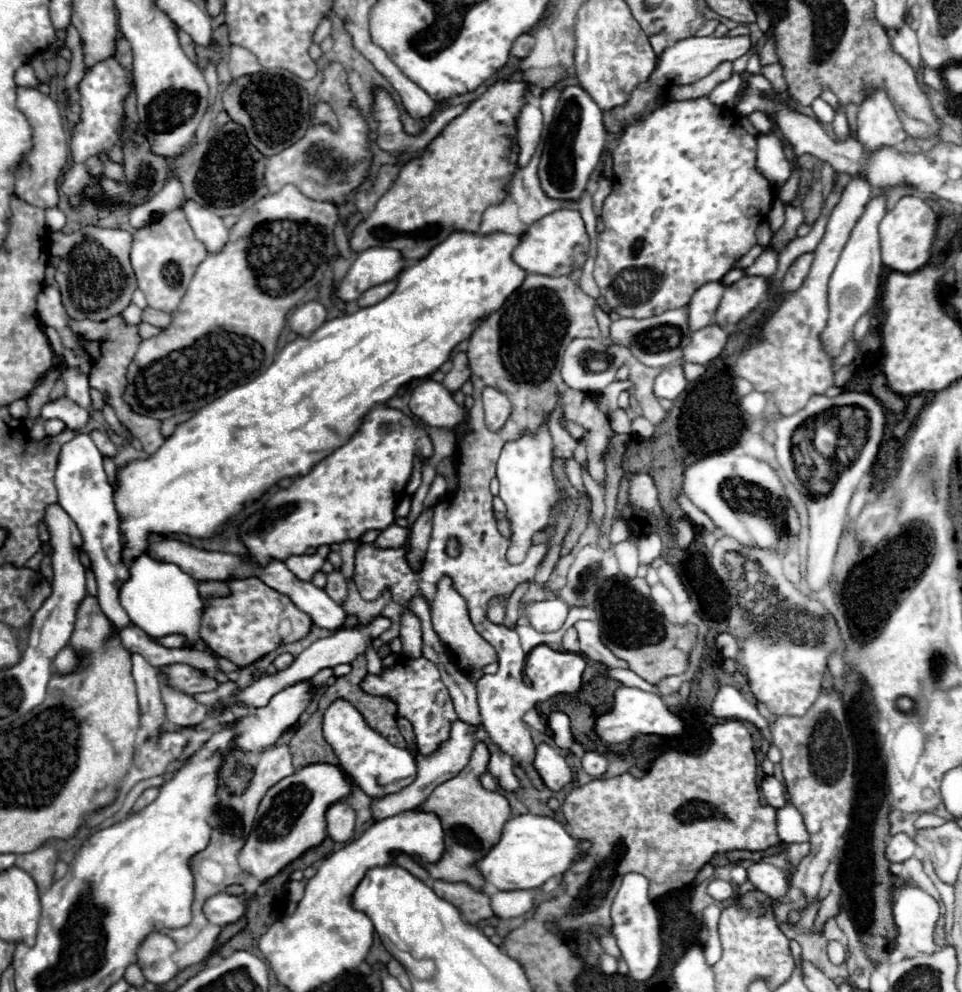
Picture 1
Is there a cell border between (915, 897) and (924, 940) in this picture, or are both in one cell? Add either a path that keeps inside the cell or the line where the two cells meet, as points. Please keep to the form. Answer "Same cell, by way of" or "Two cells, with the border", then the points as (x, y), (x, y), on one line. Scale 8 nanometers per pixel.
Same cell, by way of (912, 919)

